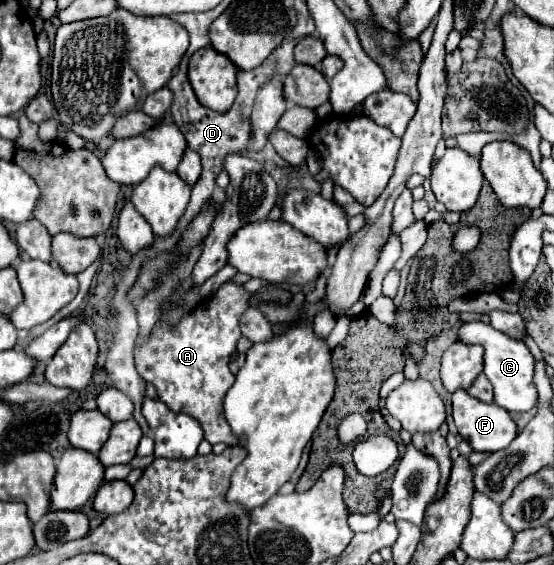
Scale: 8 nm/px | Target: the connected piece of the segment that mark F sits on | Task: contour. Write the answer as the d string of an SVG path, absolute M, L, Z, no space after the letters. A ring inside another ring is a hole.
M456 390L452 394L452 416L454 416L454 424L458 428L458 434L476 452L498 452L498 450L504 450L518 434L516 422L510 418L510 414L504 408L500 408L496 404L484 404L484 402L480 404L466 390Z

